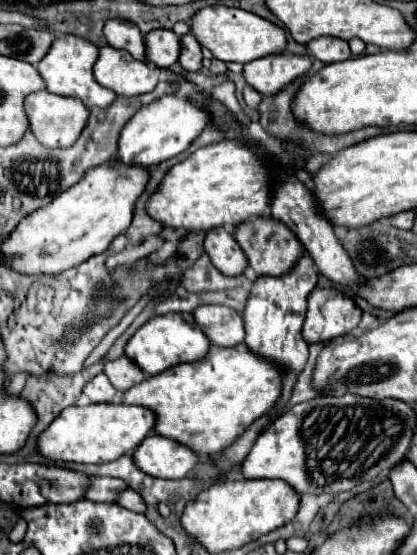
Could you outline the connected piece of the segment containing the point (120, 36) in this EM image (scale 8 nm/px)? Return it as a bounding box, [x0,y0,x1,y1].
[104,19,146,61]

